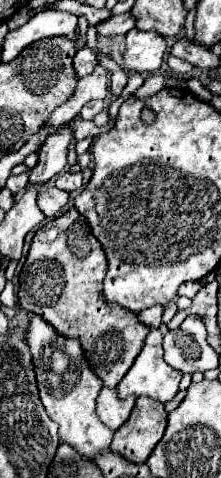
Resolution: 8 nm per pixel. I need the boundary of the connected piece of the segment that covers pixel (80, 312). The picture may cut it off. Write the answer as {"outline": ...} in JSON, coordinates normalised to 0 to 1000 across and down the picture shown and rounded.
{"outline":[[[321,435],[312,444],[213,464],[195,477],[158,485],[122,544],[86,577],[95,594],[77,611],[77,632],[95,649],[149,653],[186,661],[213,678],[231,678],[267,703],[357,711],[403,770],[457,791],[457,799],[484,812],[520,812],[593,770],[611,745],[629,741],[629,728],[647,724],[674,686],[647,682],[602,653],[575,653],[466,623],[475,569],[484,569],[484,544],[448,502],[430,502],[430,494],[412,490],[394,460],[339,435]]]}

